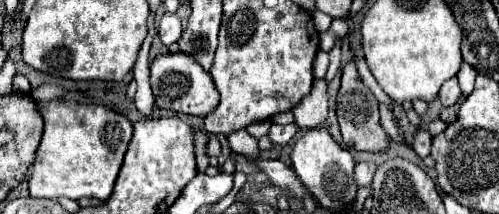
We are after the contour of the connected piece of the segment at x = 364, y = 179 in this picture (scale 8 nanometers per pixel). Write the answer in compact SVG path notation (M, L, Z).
M360 161L360 163L356 165L356 185L358 185L358 187L370 185L376 167L378 167L378 165L376 165L374 161Z

